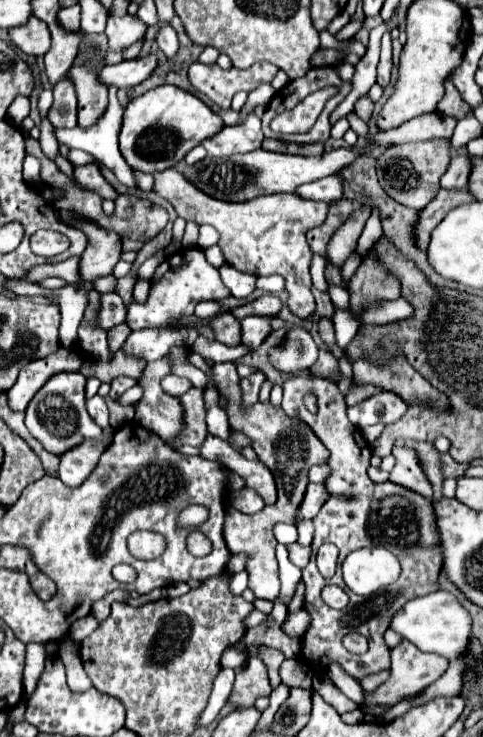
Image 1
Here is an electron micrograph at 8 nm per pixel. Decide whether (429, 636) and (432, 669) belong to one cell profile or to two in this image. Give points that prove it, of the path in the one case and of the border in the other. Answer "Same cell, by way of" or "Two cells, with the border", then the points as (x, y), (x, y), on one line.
Two cells, with the border (404, 639), (412, 642), (420, 651), (440, 654), (448, 660), (447, 671), (439, 680), (418, 695)

